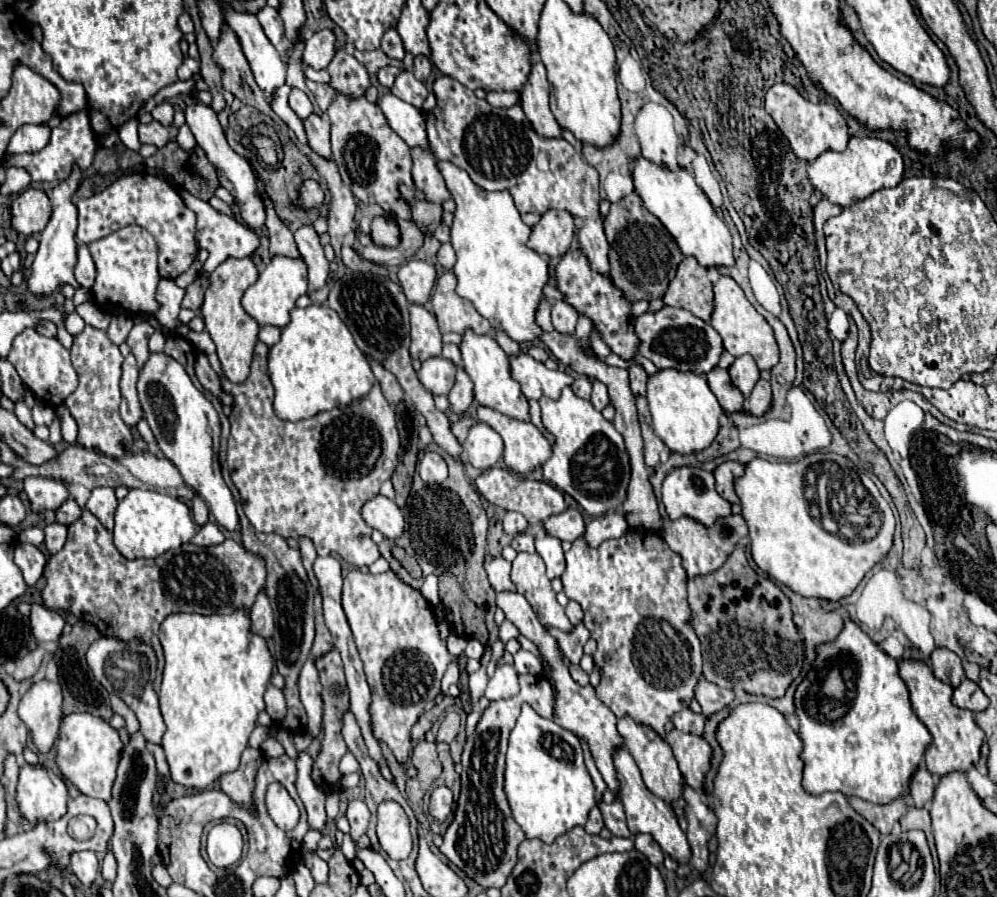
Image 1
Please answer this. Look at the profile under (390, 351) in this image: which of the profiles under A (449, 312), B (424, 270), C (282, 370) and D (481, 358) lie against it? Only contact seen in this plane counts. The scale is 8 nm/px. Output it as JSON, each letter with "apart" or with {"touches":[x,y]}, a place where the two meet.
{"A":"apart","B":{"touches":[404,293]},"C":{"touches":[348,329]},"D":"apart"}

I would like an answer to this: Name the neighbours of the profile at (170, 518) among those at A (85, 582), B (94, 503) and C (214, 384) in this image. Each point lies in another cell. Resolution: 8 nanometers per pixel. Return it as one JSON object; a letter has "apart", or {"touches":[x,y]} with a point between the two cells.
{"A":{"touches":[142,557]},"B":{"touches":[113,517]},"C":"apart"}

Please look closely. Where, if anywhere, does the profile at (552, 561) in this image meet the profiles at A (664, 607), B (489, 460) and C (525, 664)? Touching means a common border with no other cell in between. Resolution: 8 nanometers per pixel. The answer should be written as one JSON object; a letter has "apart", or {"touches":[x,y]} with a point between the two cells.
{"A":{"touches":[565,562]},"B":"apart","C":"apart"}

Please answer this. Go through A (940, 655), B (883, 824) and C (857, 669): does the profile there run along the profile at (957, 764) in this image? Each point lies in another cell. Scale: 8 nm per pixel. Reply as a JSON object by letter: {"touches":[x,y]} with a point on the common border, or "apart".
{"A":{"touches":[938,678]},"B":"apart","C":{"touches":[914,710]}}

